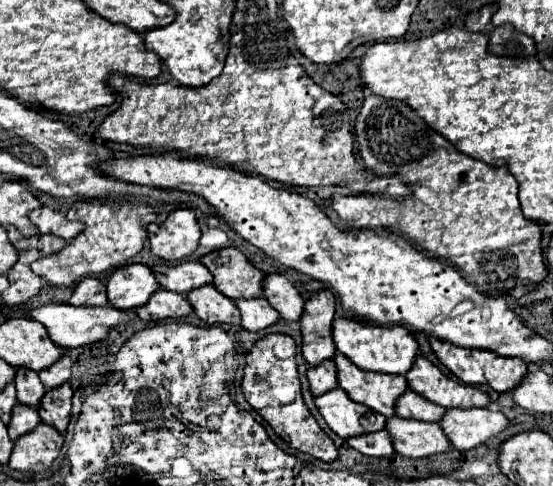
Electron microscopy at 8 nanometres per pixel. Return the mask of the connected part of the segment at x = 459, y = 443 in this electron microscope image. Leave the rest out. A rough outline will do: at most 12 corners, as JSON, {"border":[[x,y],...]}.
{"border":[[448,409],[440,427],[458,451],[508,429],[490,409]]}

